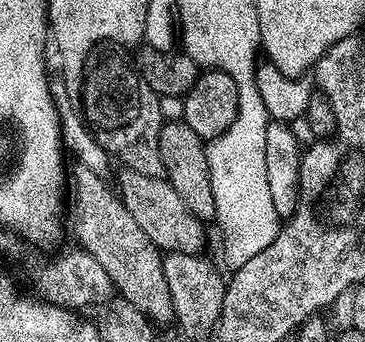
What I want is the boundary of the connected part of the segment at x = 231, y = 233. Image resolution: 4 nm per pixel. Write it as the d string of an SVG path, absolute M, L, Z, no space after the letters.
M236 113L236 121L232 121L230 126L230 135L238 135L238 139L254 135L254 143L222 143L222 163L208 162L212 198L216 201L213 222L218 223L222 230L222 259L230 269L248 265L256 253L264 253L264 249L268 249L278 236L280 226L280 216L276 213L276 205L272 205L268 190L268 169L264 169L262 139L258 136L258 126L262 123L254 123L254 118L253 113Z

